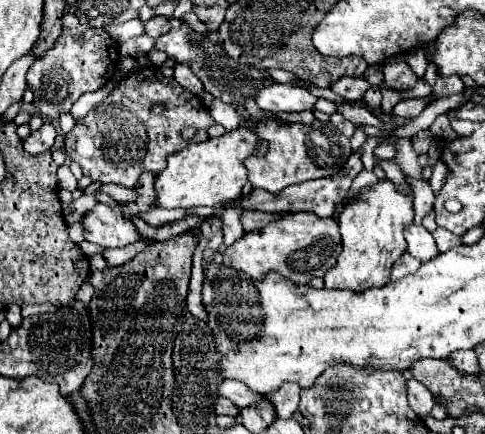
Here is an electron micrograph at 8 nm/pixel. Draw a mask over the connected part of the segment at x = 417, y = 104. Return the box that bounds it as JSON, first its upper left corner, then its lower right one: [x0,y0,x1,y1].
[394,98,428,118]

